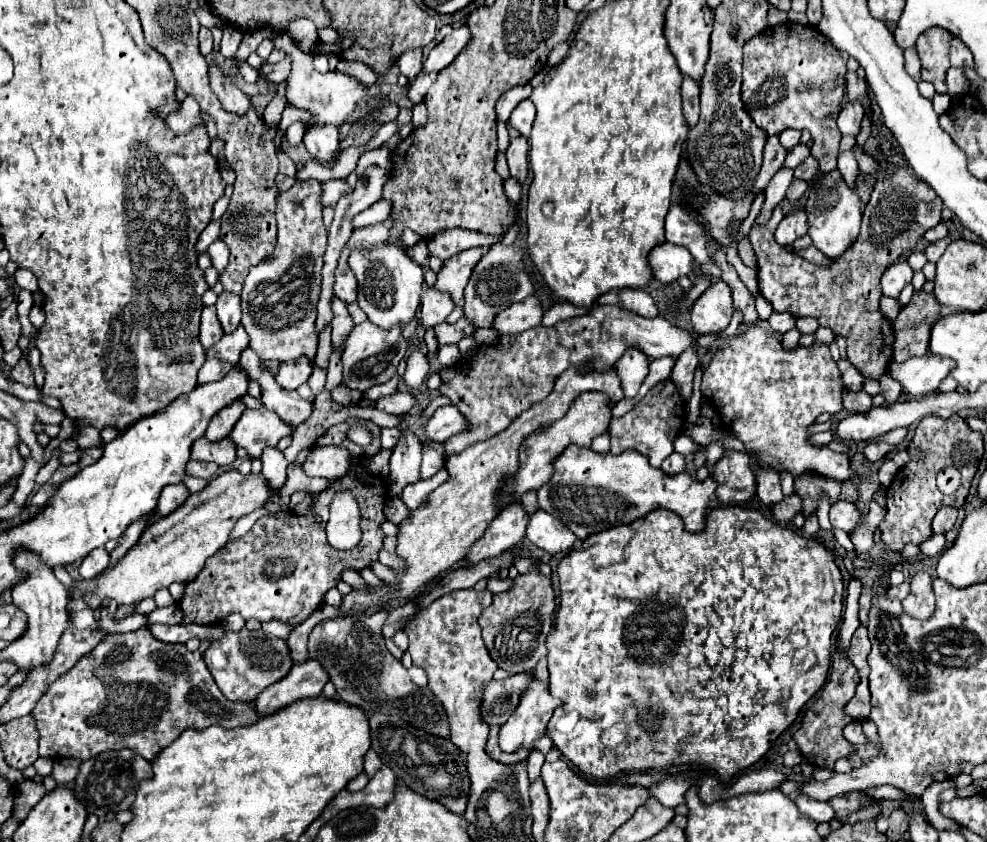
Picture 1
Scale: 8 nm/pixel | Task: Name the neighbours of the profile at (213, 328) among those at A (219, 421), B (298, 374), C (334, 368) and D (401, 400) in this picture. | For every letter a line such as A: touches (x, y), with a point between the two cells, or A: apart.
A: apart
B: apart
C: apart
D: apart

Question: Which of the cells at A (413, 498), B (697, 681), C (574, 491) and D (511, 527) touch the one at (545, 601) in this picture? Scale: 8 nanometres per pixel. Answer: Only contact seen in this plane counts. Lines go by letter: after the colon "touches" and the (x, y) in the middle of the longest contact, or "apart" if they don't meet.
A: apart
B: touches (550, 632)
C: apart
D: apart

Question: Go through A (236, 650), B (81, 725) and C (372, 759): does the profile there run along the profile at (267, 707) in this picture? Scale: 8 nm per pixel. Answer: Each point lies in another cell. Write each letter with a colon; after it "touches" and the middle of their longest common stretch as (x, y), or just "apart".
A: touches (274, 683)
B: touches (255, 709)
C: apart

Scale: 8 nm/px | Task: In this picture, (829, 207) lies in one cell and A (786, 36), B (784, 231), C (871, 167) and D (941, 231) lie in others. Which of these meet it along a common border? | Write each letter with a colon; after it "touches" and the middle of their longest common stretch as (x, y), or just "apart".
A: touches (828, 171)
B: touches (807, 217)
C: apart
D: apart

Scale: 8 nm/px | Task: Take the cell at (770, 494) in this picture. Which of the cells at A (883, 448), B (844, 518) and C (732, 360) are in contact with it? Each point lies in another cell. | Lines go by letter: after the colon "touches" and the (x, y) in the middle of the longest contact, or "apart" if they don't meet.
A: apart
B: apart
C: touches (767, 471)

